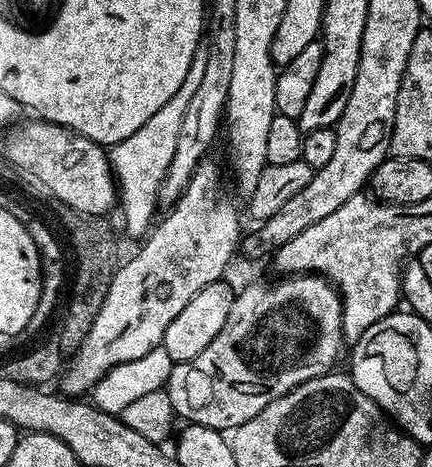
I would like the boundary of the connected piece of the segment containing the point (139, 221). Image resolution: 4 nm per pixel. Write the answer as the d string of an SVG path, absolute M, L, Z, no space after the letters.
M206 53L195 54L193 64L189 64L189 72L185 72L185 84L181 84L181 88L173 92L173 100L169 100L165 108L149 116L149 120L145 120L145 124L137 128L133 136L110 147L111 169L115 172L117 183L117 202L121 210L123 206L123 222L131 234L146 235L153 225L153 219L157 214L158 189L176 151L177 136L181 129L181 120L184 119L185 108L188 107L189 100L195 95L204 77L205 64Z

